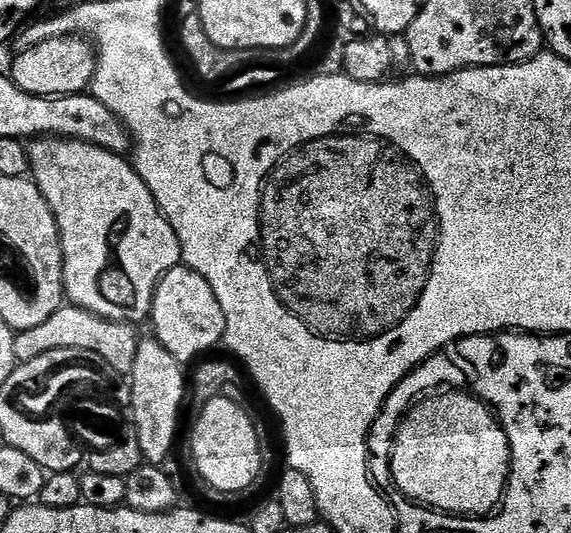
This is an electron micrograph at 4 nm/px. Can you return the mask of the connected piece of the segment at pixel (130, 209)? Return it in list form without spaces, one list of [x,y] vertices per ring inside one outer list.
[[[38,138],[29,145],[30,166],[32,179],[38,185],[40,194],[48,202],[51,214],[58,223],[58,233],[62,243],[62,265],[64,266],[64,290],[65,299],[73,307],[83,308],[97,316],[103,316],[109,320],[122,320],[126,324],[142,326],[142,323],[149,321],[154,307],[154,290],[158,286],[159,279],[167,272],[179,267],[182,264],[182,251],[180,242],[172,230],[172,226],[166,221],[165,214],[159,210],[158,204],[152,198],[146,183],[140,178],[140,174],[134,168],[133,163],[126,156],[117,156],[115,152],[104,150],[95,144],[85,144],[79,140],[64,140],[61,138]]]

